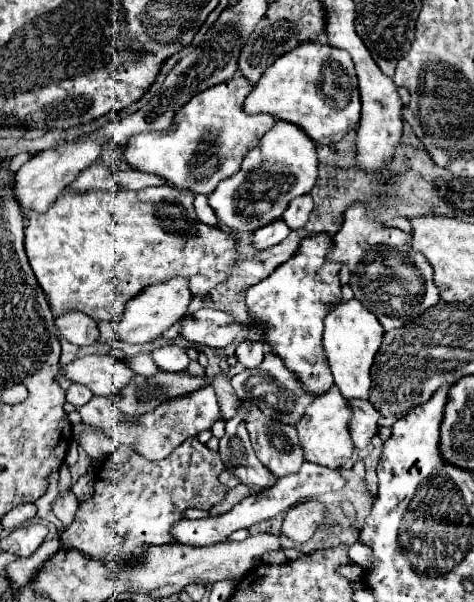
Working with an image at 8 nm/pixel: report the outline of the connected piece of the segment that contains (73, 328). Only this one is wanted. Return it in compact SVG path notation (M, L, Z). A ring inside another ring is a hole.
M69 310L57 316L55 324L59 328L59 338L65 338L67 342L77 346L93 344L99 338L99 324L79 310Z

